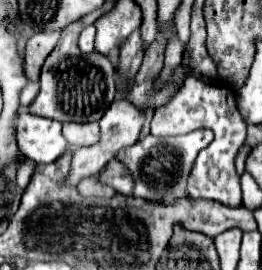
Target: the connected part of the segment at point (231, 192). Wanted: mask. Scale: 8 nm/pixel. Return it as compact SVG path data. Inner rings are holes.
M186 79L184 87L164 107L158 107L152 117L152 135L170 137L188 133L194 129L212 129L214 141L198 153L194 167L188 175L186 197L188 199L212 199L230 207L238 207L242 201L240 177L234 169L234 157L246 141L246 123L236 107L234 93L224 85L206 85L198 79ZM172 101L172 103L170 103Z

